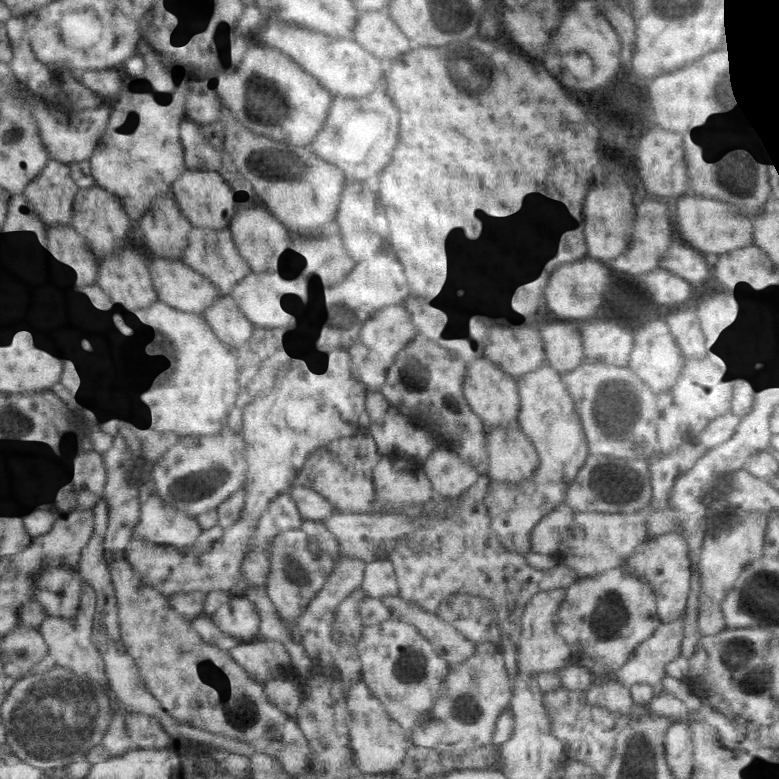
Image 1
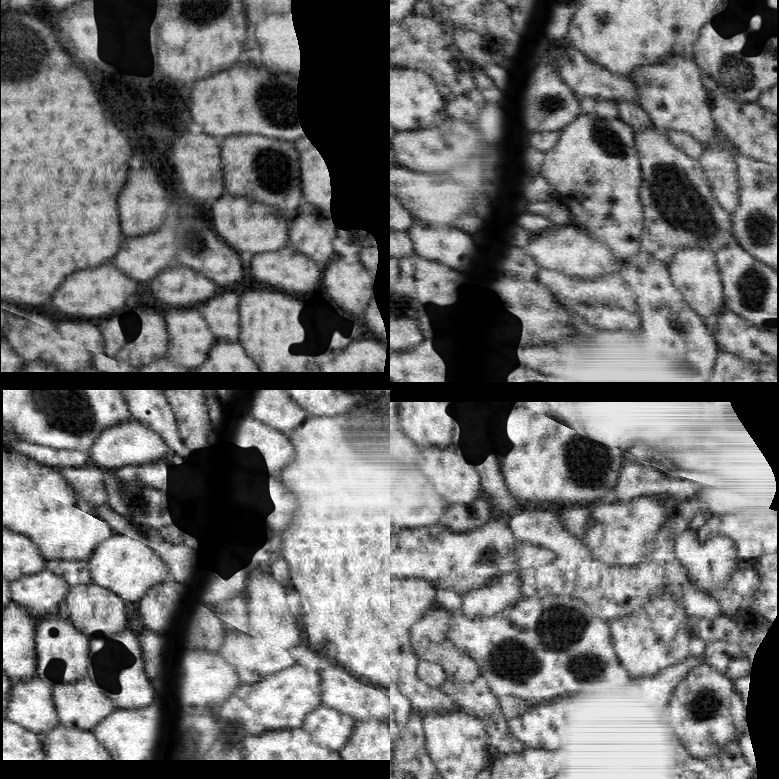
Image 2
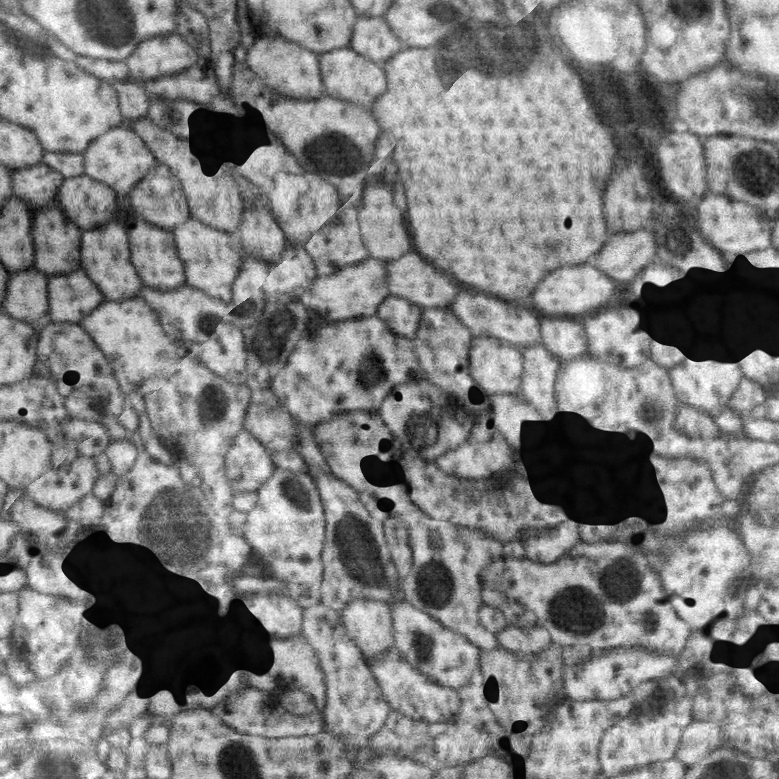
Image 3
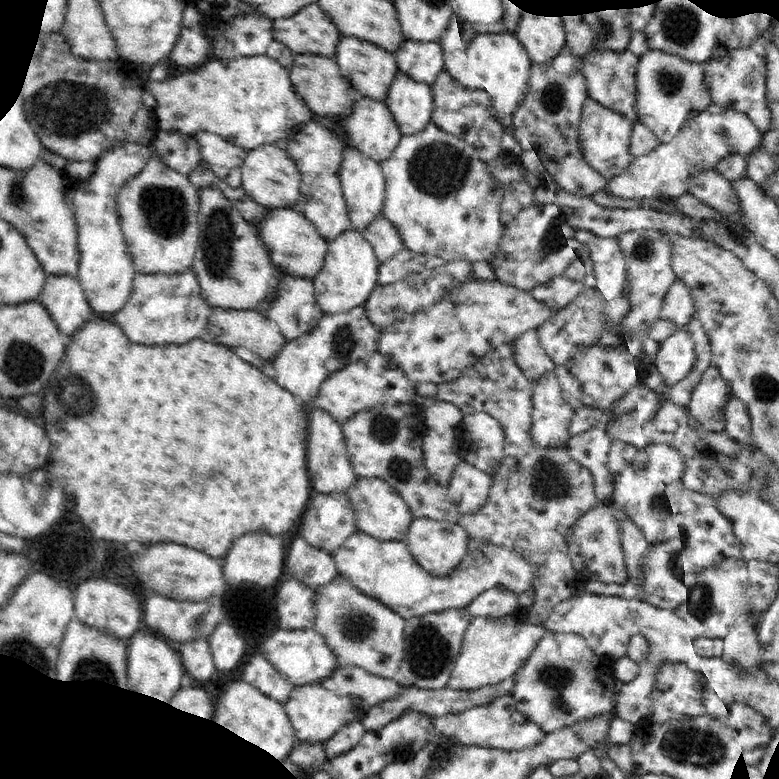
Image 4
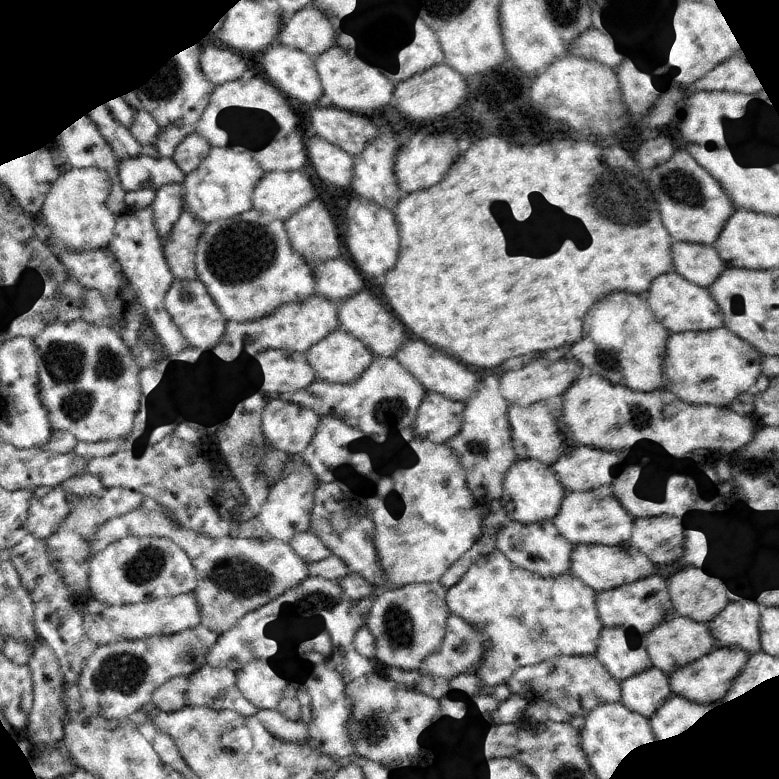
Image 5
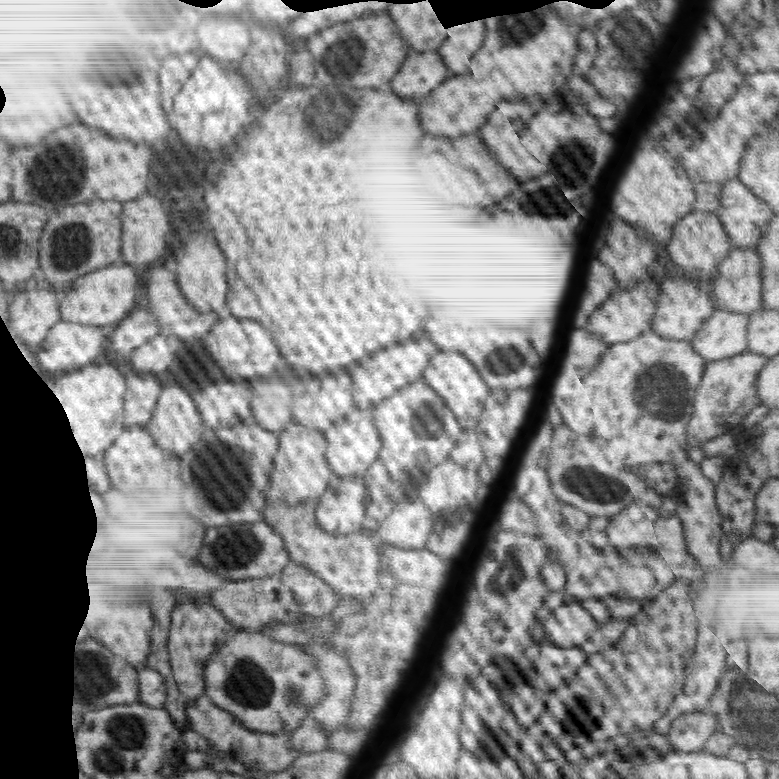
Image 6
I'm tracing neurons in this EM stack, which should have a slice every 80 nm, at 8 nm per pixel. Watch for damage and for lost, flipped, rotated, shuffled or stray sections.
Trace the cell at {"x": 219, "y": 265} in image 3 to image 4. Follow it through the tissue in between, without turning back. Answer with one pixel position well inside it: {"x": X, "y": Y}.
{"x": 325, "y": 207}

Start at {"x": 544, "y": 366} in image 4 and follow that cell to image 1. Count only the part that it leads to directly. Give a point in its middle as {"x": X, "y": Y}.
{"x": 313, "y": 507}

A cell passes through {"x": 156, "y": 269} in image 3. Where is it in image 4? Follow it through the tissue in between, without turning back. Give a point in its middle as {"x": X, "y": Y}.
{"x": 360, "y": 177}

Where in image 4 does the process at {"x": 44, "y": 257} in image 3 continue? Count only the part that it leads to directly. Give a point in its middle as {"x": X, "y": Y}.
{"x": 371, "y": 69}

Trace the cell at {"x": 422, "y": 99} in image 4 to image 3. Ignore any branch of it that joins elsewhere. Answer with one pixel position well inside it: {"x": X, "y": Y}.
{"x": 73, "y": 296}

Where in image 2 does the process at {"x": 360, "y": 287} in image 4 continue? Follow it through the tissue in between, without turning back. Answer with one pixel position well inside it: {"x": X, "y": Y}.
{"x": 201, "y": 679}

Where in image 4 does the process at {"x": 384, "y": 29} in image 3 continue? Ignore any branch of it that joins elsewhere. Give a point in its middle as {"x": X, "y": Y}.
{"x": 63, "y": 297}

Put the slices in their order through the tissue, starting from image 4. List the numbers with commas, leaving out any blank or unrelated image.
4, 1, 6, 5, 2, 3

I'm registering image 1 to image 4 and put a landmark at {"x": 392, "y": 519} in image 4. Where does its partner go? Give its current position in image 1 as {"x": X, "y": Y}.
{"x": 503, "y": 410}

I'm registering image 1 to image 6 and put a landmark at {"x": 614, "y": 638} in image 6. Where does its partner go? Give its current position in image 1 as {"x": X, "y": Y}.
{"x": 200, "y": 637}

